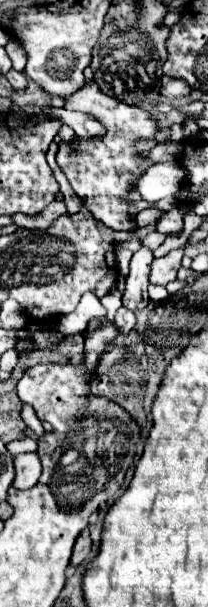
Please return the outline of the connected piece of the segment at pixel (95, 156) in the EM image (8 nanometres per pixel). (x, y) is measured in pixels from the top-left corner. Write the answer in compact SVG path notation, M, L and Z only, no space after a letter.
M89 80L83 88L79 88L75 94L65 96L63 100L65 100L65 108L87 112L95 116L99 122L103 122L107 126L107 136L101 140L75 138L73 142L61 142L57 152L59 168L65 172L71 188L83 200L85 208L97 220L105 222L105 226L109 226L111 230L131 230L135 222L127 214L129 204L121 202L119 194L133 190L139 172L151 166L151 162L139 160L139 154L133 150L133 144L139 138L153 138L153 134L157 132L157 124L153 122L149 112L135 106L127 106L117 98L103 94L93 80Z

